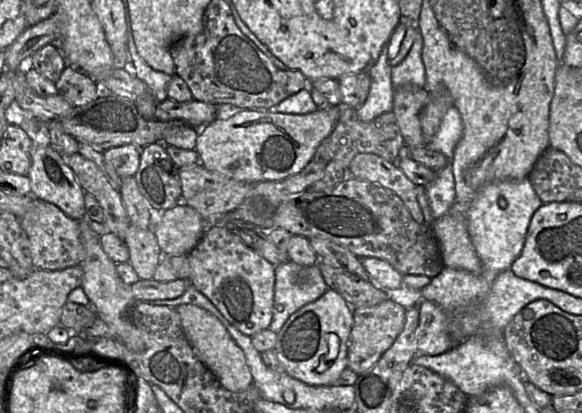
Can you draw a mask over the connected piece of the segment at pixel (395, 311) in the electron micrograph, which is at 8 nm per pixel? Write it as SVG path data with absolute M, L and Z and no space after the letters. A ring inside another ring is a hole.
M392 299L377 305L353 308L353 326L349 337L347 365L357 375L371 369L392 346L405 324L406 309Z

